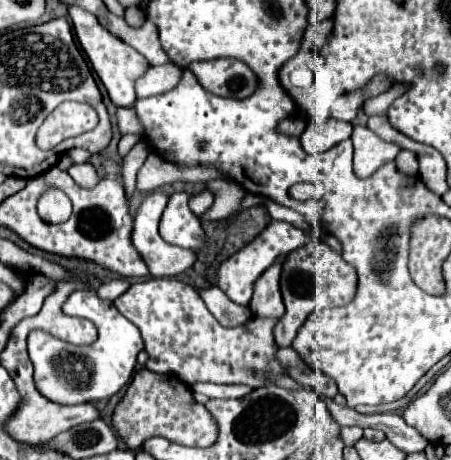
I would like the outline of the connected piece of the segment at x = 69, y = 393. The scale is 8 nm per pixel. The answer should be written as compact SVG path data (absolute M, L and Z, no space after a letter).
M94 289L74 291L64 303L62 311L70 317L82 317L96 325L98 339L90 345L70 345L48 331L34 329L28 335L28 353L34 363L34 383L38 391L58 405L78 405L86 401L102 401L116 395L130 379L136 355L144 349L142 337L134 323L130 323L112 301L104 301Z

